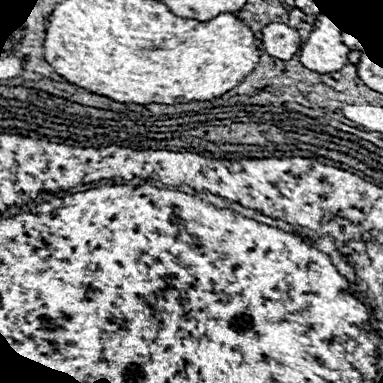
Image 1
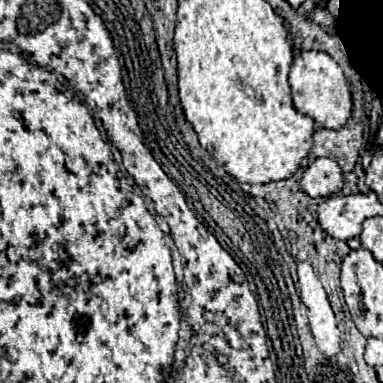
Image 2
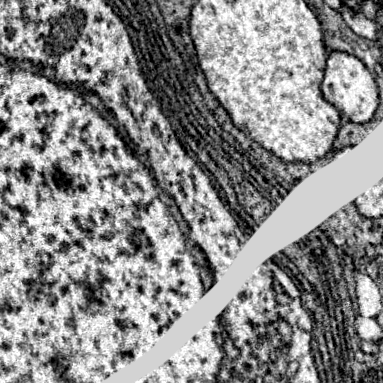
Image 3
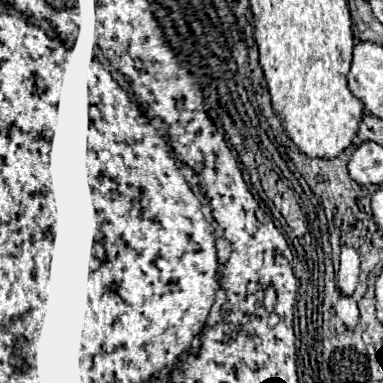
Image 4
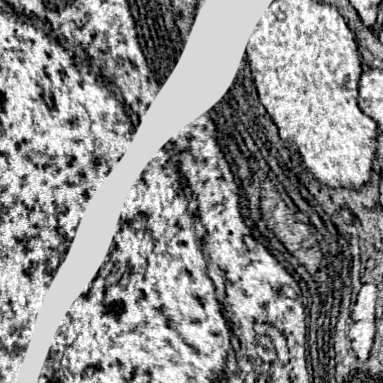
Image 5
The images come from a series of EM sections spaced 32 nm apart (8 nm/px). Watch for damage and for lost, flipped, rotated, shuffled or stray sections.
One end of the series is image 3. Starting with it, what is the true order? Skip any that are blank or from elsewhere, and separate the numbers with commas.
3, 4, 5, 2, 1

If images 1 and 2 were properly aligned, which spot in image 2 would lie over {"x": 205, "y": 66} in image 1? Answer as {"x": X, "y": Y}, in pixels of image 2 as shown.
{"x": 253, "y": 145}

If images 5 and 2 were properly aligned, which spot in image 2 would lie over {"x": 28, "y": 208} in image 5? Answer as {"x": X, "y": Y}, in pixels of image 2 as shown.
{"x": 5, "y": 242}

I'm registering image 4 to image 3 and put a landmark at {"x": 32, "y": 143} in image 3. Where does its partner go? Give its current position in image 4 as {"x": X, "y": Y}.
{"x": 23, "y": 105}

